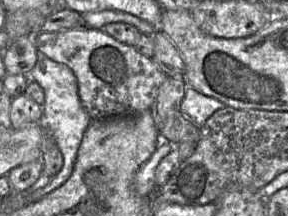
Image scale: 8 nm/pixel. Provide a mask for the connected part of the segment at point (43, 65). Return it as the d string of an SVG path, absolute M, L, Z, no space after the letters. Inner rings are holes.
M38 51L37 61L28 74L28 77L30 81L35 81L44 90L45 103L43 105L41 123L46 128L48 136L53 139L61 151L63 166L54 177L48 176L47 171L43 170L38 180L28 190L22 192L30 193L41 189L41 195L46 196L64 184L71 176L83 135L92 119L81 104L76 76L65 64L55 62ZM46 176L48 177L46 178Z

